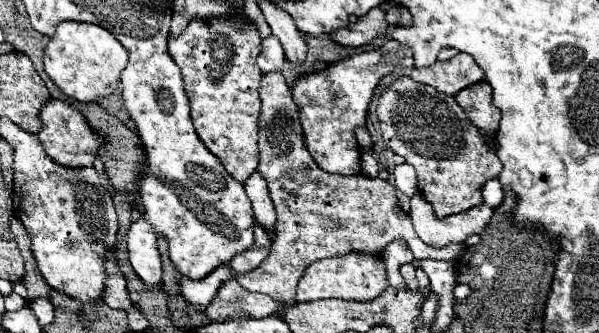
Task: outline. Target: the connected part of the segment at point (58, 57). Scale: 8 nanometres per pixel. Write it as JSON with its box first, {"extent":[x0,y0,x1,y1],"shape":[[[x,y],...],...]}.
{"extent":[44,21,128,101],"shape":[[[78,21],[60,23],[44,51],[44,69],[50,79],[68,97],[74,97],[78,101],[98,101],[112,95],[126,63],[128,53],[112,33],[100,25],[86,25]]]}

